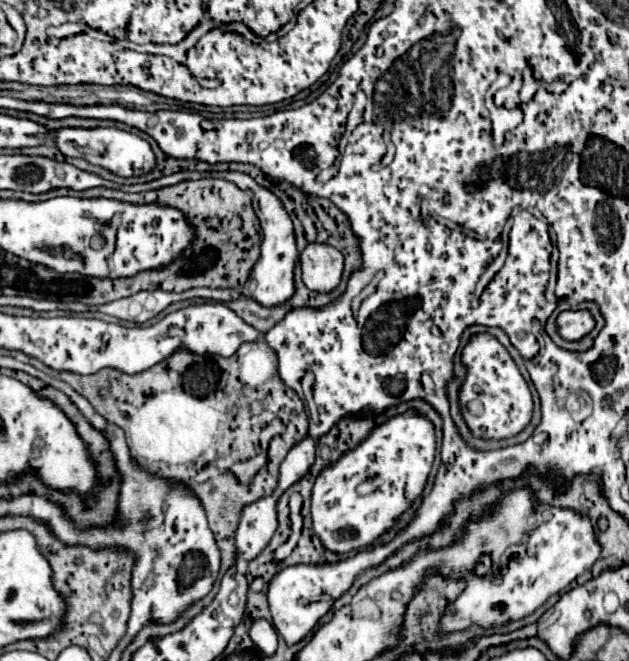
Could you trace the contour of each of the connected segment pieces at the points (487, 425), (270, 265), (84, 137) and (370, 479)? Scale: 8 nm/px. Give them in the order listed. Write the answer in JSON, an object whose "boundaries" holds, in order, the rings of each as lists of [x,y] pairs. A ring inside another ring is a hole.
{"boundaries":[[[[478,334],[470,340],[470,344],[464,346],[462,362],[468,366],[468,378],[460,392],[460,406],[468,428],[480,438],[494,440],[518,434],[532,418],[532,394],[506,348],[494,336]],[[472,400],[480,400],[484,404],[484,412],[480,416],[466,410],[466,404]]],[[[212,172],[212,178],[224,178],[224,180],[236,184],[240,190],[250,194],[254,212],[258,214],[258,220],[260,220],[260,226],[262,226],[262,232],[264,232],[262,246],[260,246],[260,258],[258,258],[256,266],[252,268],[254,284],[246,286],[244,294],[252,296],[262,306],[276,306],[276,304],[288,300],[294,294],[294,280],[292,278],[294,278],[294,264],[296,264],[296,258],[298,258],[298,248],[296,248],[294,228],[292,228],[290,216],[282,208],[280,200],[270,190],[258,186],[248,174],[242,174],[242,172]]],[[[64,128],[56,132],[58,142],[56,146],[64,156],[74,156],[74,158],[86,158],[92,164],[98,164],[112,174],[124,178],[132,176],[144,176],[156,168],[156,154],[152,146],[142,140],[138,134],[118,130],[118,128],[94,128],[94,130],[80,130],[80,128]]],[[[406,410],[378,424],[356,448],[328,464],[312,490],[312,522],[322,544],[332,552],[348,552],[384,534],[394,518],[422,494],[434,454],[434,424],[420,412]],[[360,484],[370,484],[370,490],[362,494]]]]}

